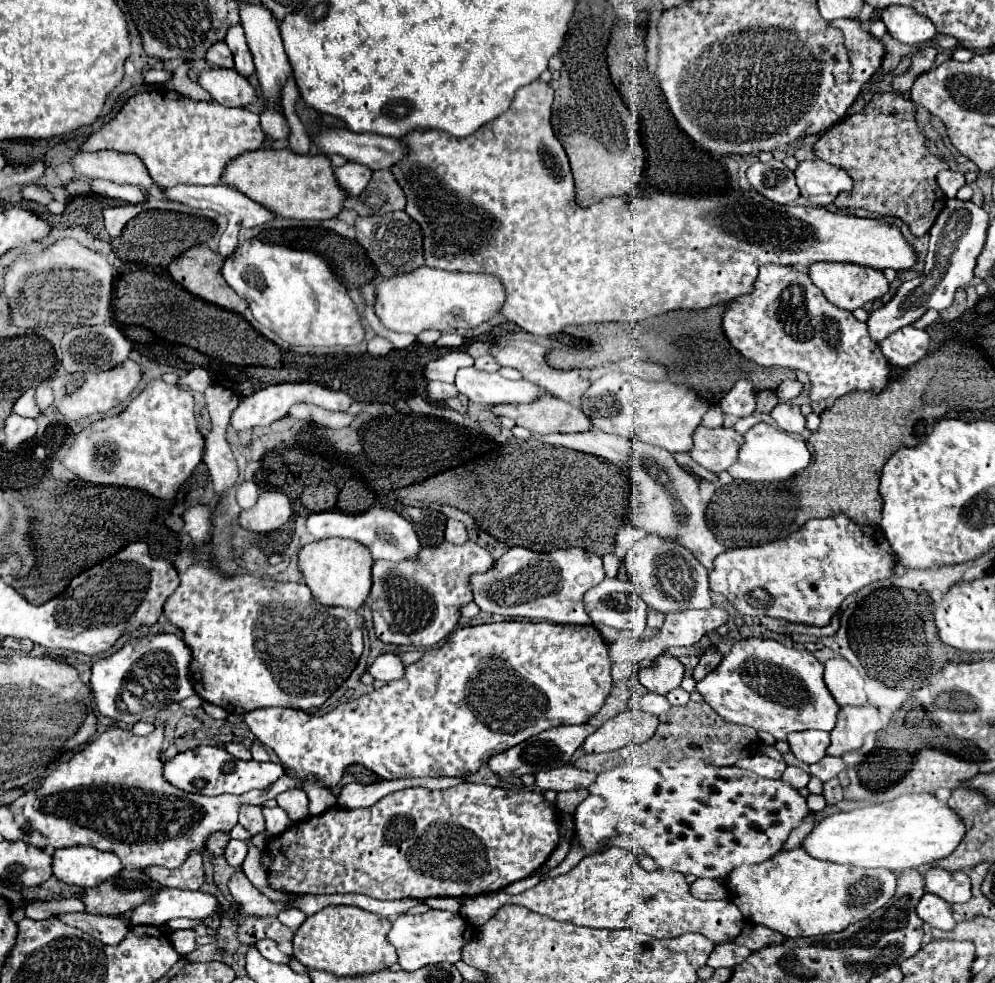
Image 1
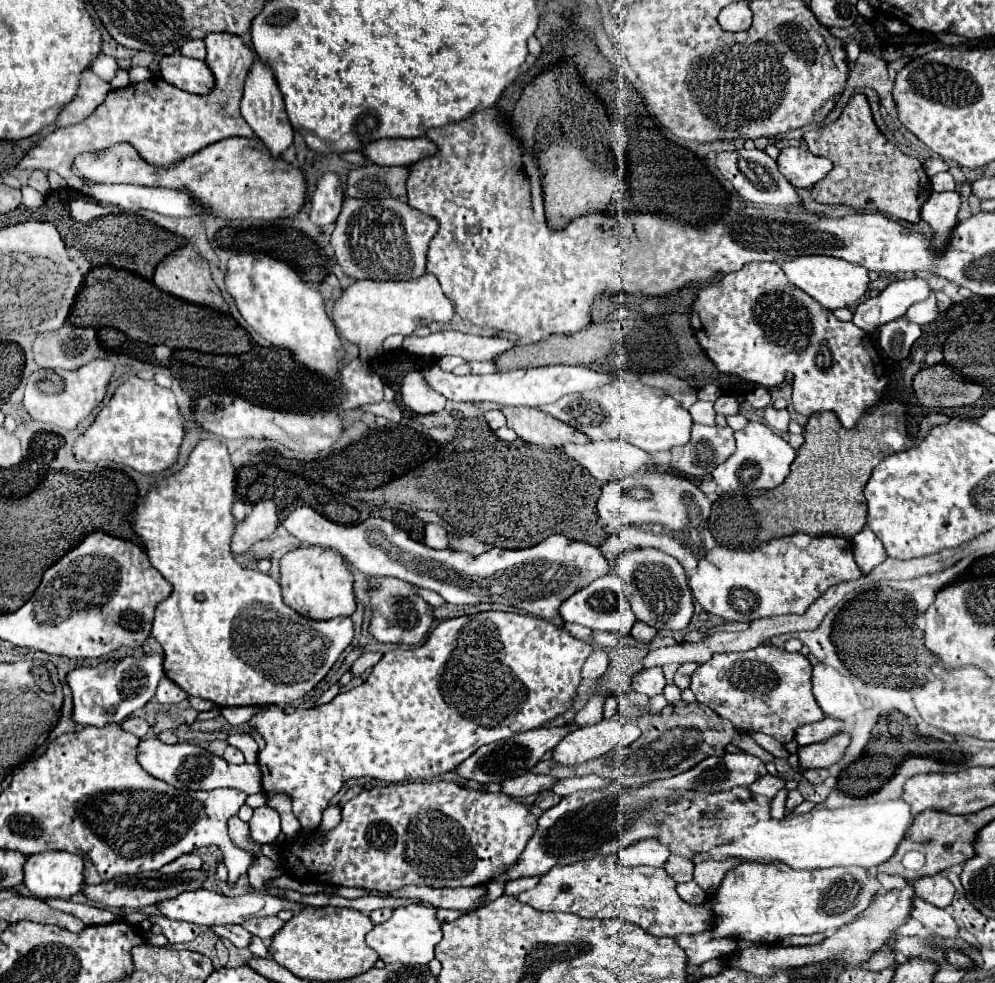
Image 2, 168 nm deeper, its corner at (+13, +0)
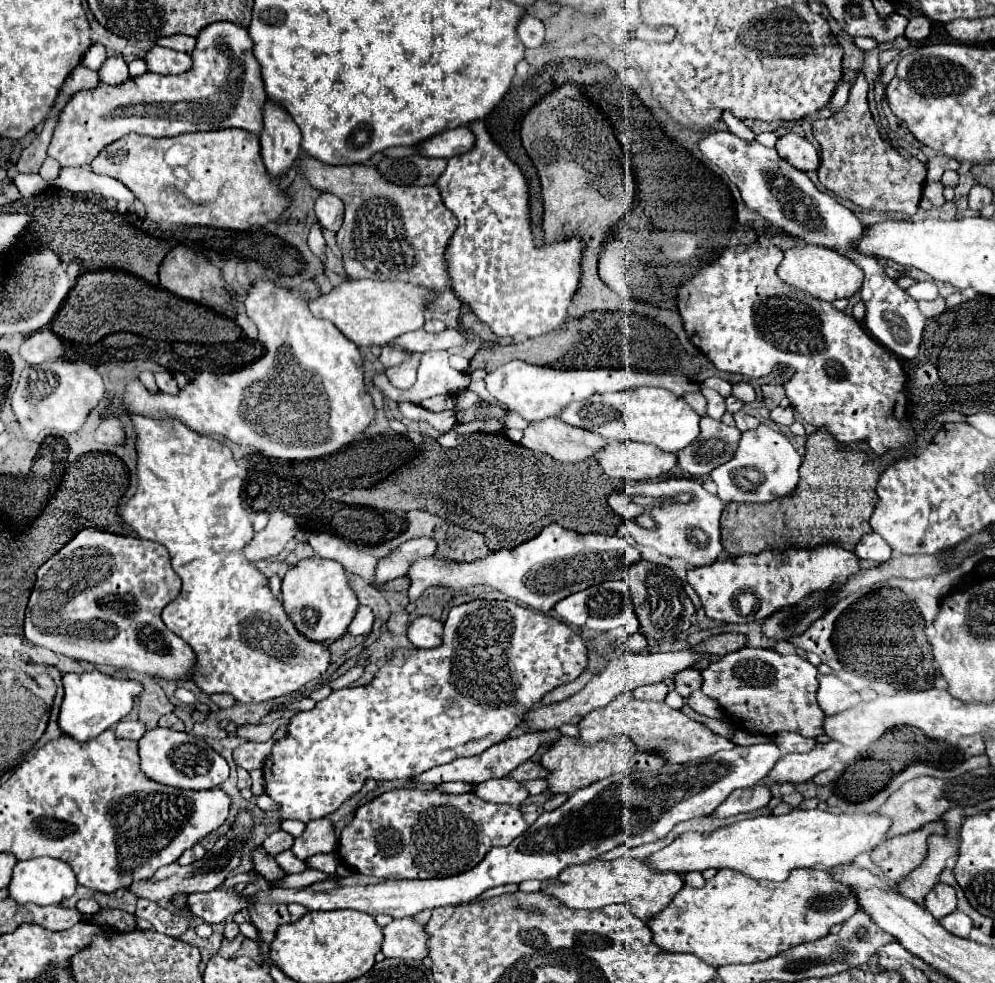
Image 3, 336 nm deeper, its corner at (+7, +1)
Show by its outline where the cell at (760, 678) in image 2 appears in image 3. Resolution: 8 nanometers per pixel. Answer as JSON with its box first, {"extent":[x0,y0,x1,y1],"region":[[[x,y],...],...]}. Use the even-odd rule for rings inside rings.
{"extent":[701,647,825,737],"region":[[[745,647],[709,663],[701,675],[701,691],[717,701],[739,729],[751,729],[763,735],[777,735],[781,731],[793,731],[803,737],[823,735],[821,723],[825,713],[815,699],[819,671],[801,655],[781,655],[775,649]]]}

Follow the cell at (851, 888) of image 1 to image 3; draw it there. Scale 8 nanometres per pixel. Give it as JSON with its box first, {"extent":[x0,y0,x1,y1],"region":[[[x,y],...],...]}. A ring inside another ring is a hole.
{"extent":[649,869,857,967],"region":[[[793,869],[793,873],[781,883],[769,883],[765,879],[749,879],[739,871],[717,871],[713,879],[707,881],[703,889],[693,889],[685,885],[673,899],[673,903],[649,921],[653,931],[653,941],[671,953],[693,953],[713,967],[729,963],[755,963],[769,959],[789,947],[799,943],[817,941],[829,933],[837,923],[849,919],[857,907],[857,895],[843,881],[835,881],[829,871],[821,869]]]}

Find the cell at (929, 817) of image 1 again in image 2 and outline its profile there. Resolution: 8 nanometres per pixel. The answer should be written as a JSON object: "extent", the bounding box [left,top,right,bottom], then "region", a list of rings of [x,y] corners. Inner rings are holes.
{"extent":[699,800,913,870],"region":[[[889,800],[879,804],[867,804],[867,806],[851,806],[851,808],[813,808],[805,814],[785,814],[783,820],[767,820],[757,822],[755,826],[749,826],[745,830],[745,836],[739,840],[733,840],[731,844],[723,844],[719,848],[711,848],[711,852],[699,854],[701,860],[727,860],[735,858],[739,862],[757,862],[757,864],[773,864],[781,862],[795,870],[815,870],[815,868],[831,868],[831,866],[861,866],[871,868],[879,866],[881,862],[889,860],[899,842],[905,838],[905,830],[911,826],[913,816],[909,810],[909,804],[903,800]]]}

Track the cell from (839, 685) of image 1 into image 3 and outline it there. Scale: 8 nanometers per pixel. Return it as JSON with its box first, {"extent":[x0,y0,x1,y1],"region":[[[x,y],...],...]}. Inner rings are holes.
{"extent":[817,673,861,715],"region":[[[829,673],[829,675],[819,675],[817,701],[819,707],[825,711],[825,715],[835,715],[861,703],[861,695],[853,691],[847,683],[843,683],[839,677]]]}

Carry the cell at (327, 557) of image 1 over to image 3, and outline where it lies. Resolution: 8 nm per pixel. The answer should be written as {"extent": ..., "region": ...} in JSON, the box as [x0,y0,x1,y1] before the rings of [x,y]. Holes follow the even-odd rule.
{"extent":[281,555,359,643],"region":[[[319,555],[301,559],[295,567],[287,571],[281,583],[281,601],[287,615],[293,619],[295,627],[305,637],[327,643],[339,639],[347,631],[359,607],[359,599],[349,587],[349,579],[345,575],[343,565],[331,559],[323,559]]]}

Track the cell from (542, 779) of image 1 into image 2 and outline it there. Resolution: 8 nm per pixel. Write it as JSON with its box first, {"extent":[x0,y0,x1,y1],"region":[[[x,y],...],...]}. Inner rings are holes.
{"extent":[501,774,557,798],"region":[[[521,774],[517,778],[509,778],[505,782],[501,782],[501,792],[513,798],[525,798],[531,794],[539,794],[543,790],[551,790],[551,786],[557,780],[551,776],[539,776],[539,774]]]}

